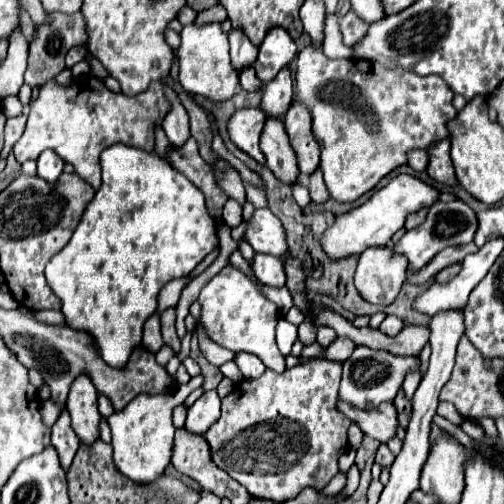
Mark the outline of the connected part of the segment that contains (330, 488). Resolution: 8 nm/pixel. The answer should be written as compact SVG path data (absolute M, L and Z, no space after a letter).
M338 472L322 492L324 492L324 494L326 494L326 492L328 492L328 494L332 494L332 492L340 492L340 490L344 488L344 484L346 484L346 472Z

